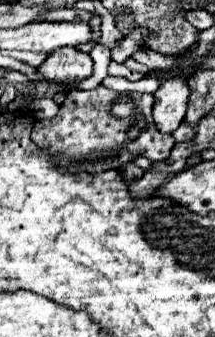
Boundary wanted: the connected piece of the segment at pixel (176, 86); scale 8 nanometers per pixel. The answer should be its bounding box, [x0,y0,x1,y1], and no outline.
[154,75,190,133]

